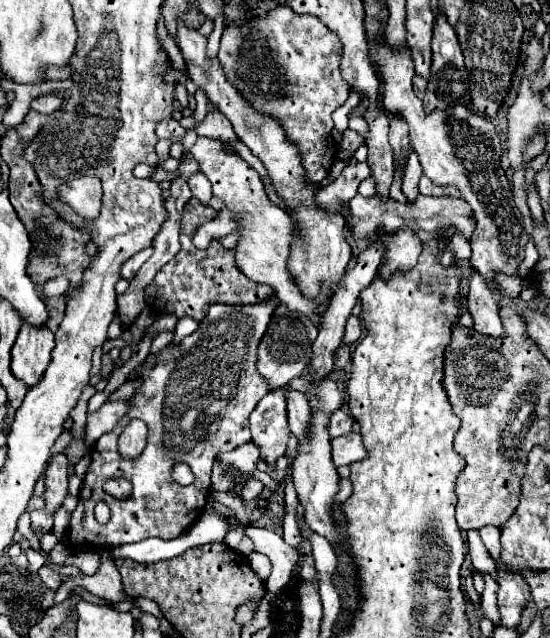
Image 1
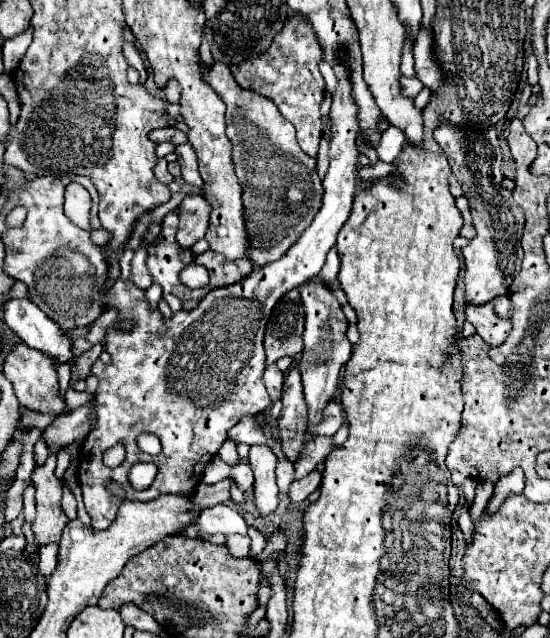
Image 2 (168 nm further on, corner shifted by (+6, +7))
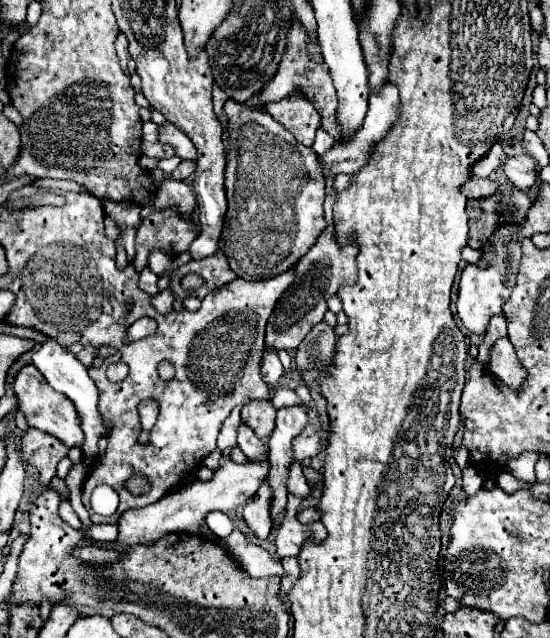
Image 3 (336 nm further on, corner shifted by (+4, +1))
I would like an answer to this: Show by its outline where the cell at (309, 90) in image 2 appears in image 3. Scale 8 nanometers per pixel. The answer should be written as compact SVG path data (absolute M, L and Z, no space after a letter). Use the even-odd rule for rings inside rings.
M293 95L287 97L279 103L269 103L265 107L265 111L283 127L287 127L295 139L299 143L303 143L305 147L313 145L315 139L315 131L319 129L319 113L315 113L313 105L301 97L301 95Z

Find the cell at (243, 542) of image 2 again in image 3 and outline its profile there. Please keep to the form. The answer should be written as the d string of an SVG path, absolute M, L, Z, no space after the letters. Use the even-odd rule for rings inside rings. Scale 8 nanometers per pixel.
M289 495L287 511L283 515L283 523L279 527L277 541L275 541L279 559L295 557L295 553L299 553L301 545L309 539L311 541L323 541L327 537L327 529L321 523L309 523L309 525L299 523L299 519L297 519L299 503L301 503L299 497Z

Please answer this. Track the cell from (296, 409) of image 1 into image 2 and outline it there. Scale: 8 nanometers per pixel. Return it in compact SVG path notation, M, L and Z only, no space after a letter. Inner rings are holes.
M269 365L269 367L265 369L263 381L265 381L265 387L267 387L267 391L269 391L271 401L281 401L283 379L285 379L285 373L281 373L281 371L277 369L277 365Z

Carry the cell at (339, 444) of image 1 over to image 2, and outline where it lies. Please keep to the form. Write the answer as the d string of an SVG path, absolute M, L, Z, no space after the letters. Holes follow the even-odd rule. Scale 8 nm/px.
M317 437L313 443L309 443L307 449L303 451L303 457L295 463L295 479L301 479L307 473L311 473L319 463L325 461L325 457L333 449L337 449L333 437Z

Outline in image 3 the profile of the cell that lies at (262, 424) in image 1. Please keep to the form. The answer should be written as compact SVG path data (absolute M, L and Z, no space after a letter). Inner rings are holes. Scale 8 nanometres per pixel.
M267 481L259 487L259 491L255 493L253 499L247 501L245 509L243 509L243 519L249 525L249 529L253 531L253 535L257 539L267 539L267 535L271 533L273 521L271 521L271 487L267 485Z

